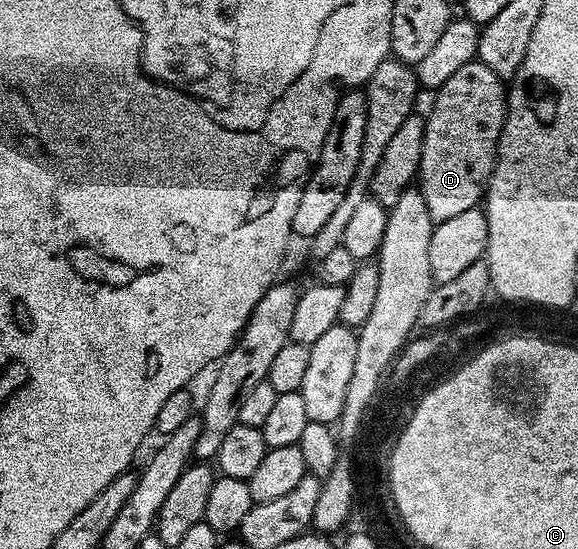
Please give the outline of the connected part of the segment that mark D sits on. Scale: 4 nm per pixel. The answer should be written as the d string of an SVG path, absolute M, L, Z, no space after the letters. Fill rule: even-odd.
M477 60L465 64L465 68L460 68L454 76L449 76L443 89L434 95L435 107L431 114L426 115L425 144L417 175L417 188L425 196L425 208L429 208L432 223L450 220L460 212L474 210L480 205L491 180L495 153L499 150L499 137L503 131L503 122L507 119L507 96L504 79L497 77Z

